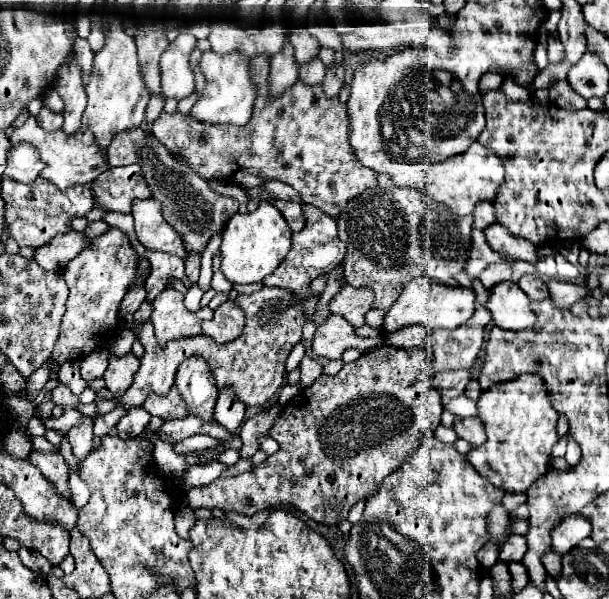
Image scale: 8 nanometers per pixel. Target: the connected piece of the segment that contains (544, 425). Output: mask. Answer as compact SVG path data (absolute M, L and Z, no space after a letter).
M522 374L512 382L492 386L478 400L478 418L482 420L488 440L468 452L468 462L476 466L484 478L492 480L504 492L524 492L546 472L546 460L558 442L558 414L550 404L548 392L540 376Z

